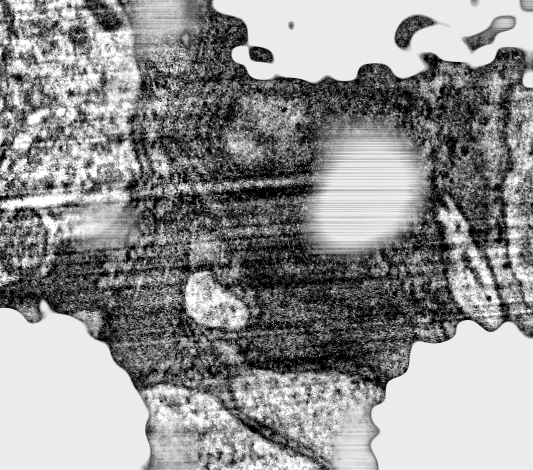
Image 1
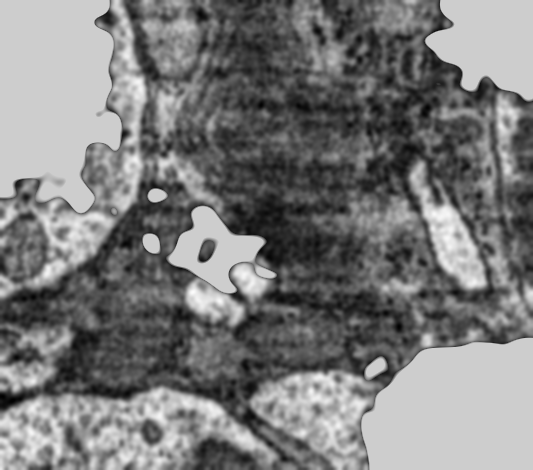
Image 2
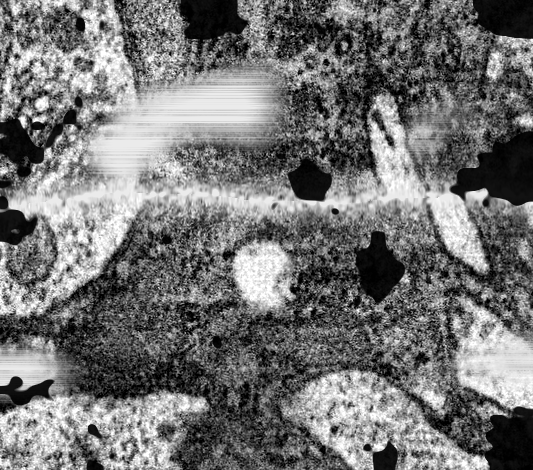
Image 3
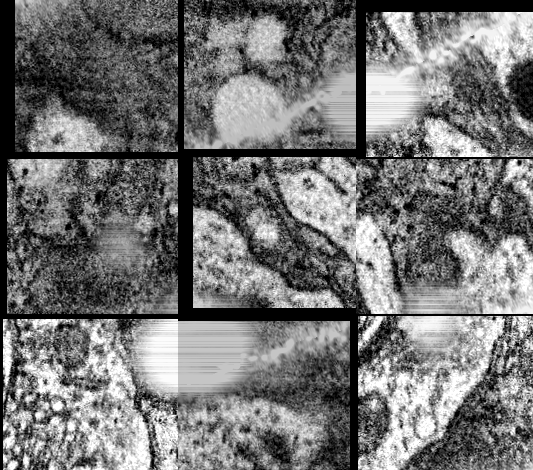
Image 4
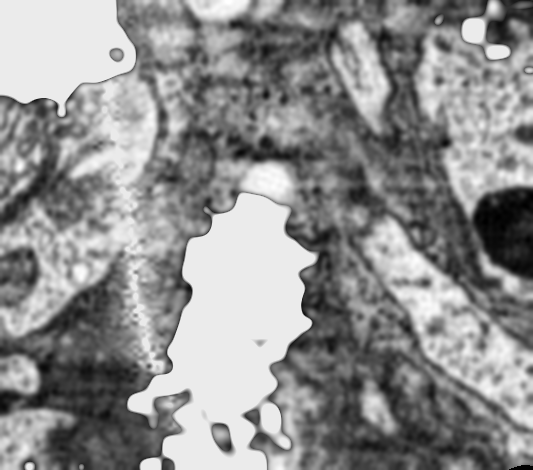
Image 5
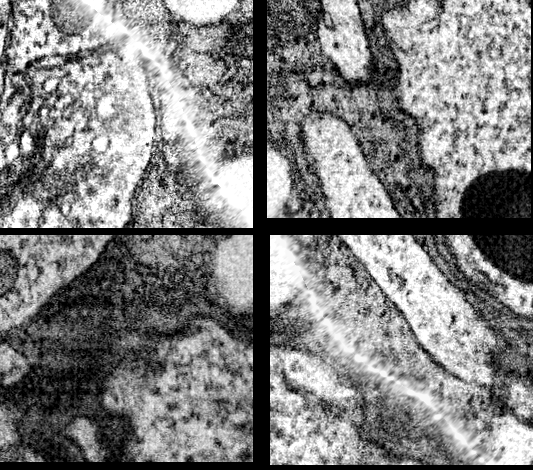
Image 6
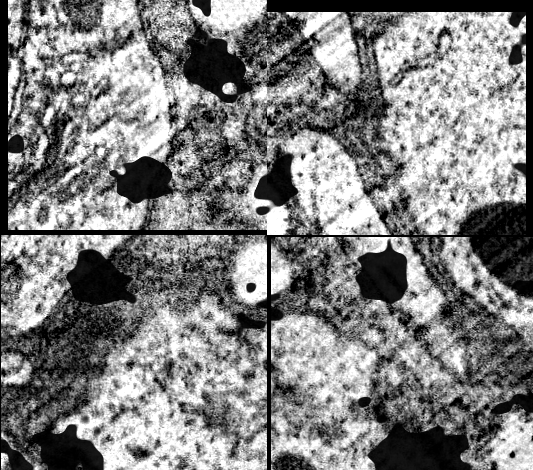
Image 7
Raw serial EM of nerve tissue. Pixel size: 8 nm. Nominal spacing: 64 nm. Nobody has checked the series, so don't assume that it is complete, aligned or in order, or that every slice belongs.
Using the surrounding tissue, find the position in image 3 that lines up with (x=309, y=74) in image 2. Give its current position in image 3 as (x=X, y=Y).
(x=297, y=74)

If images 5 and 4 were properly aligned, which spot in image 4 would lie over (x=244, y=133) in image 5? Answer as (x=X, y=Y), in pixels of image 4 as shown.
(x=65, y=304)

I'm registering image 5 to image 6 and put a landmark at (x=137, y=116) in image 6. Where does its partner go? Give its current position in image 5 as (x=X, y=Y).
(x=142, y=109)

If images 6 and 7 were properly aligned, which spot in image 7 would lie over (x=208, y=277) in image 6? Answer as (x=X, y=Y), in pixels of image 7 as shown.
(x=218, y=279)

